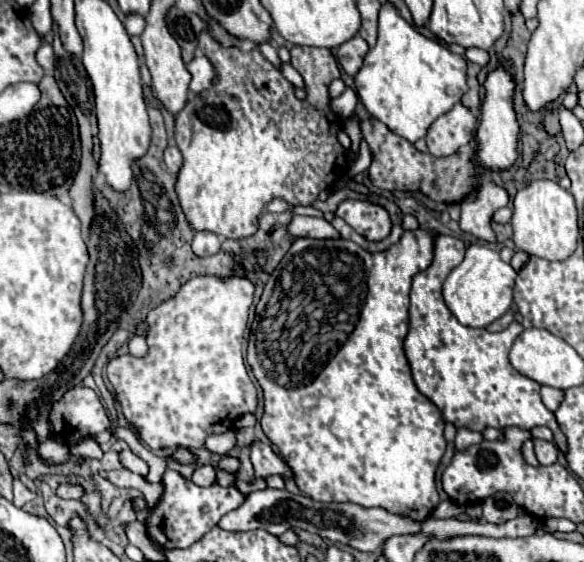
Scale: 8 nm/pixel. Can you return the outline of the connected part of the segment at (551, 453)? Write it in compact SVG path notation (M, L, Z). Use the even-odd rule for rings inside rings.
M532 439L534 441L534 453L540 461L540 465L552 465L558 459L558 447L556 443L542 441L542 439Z

